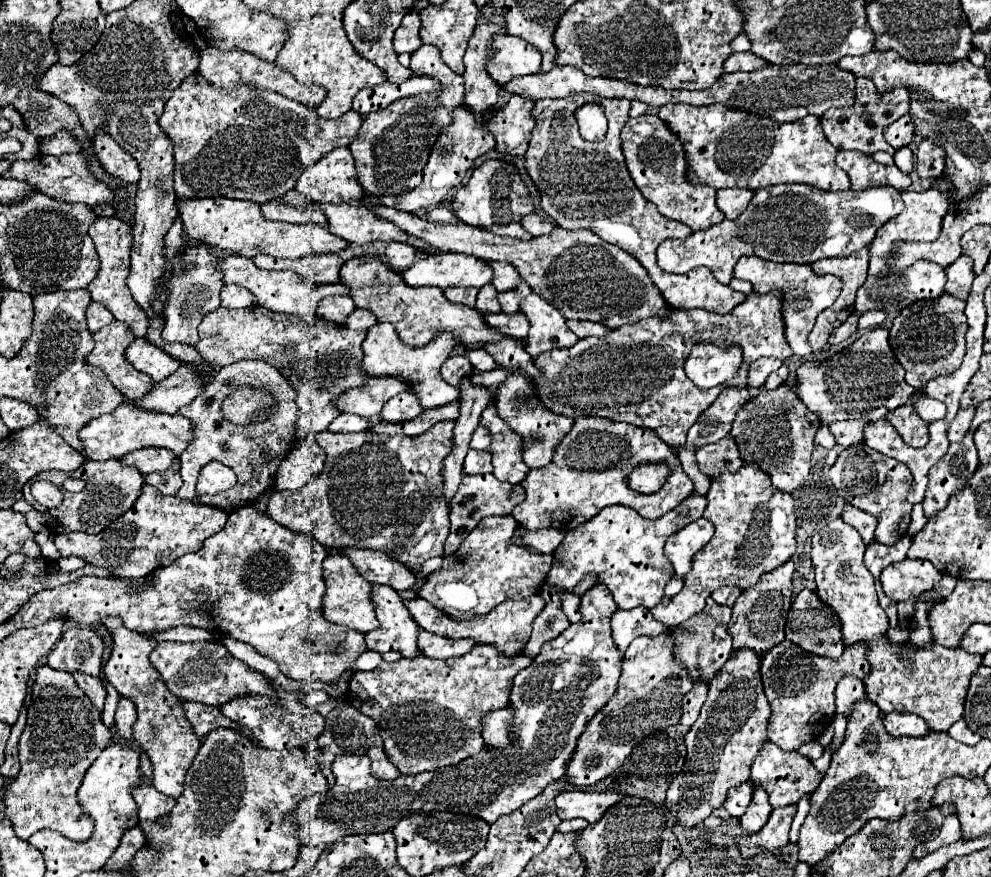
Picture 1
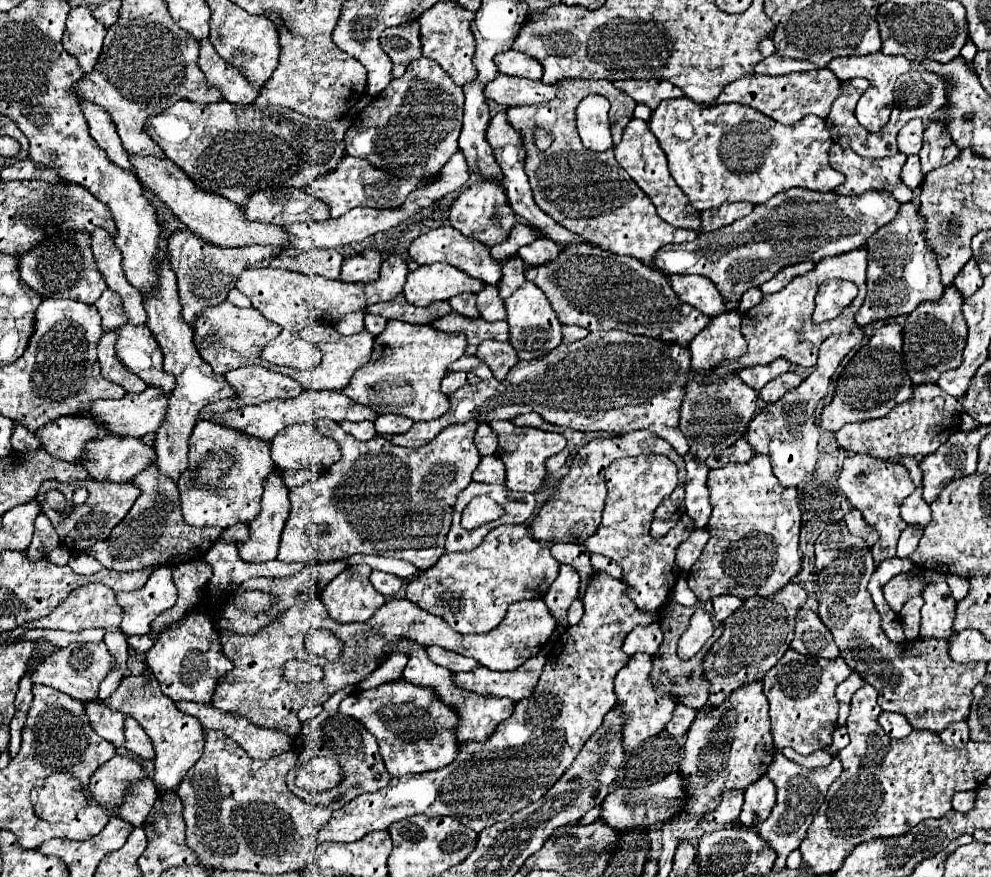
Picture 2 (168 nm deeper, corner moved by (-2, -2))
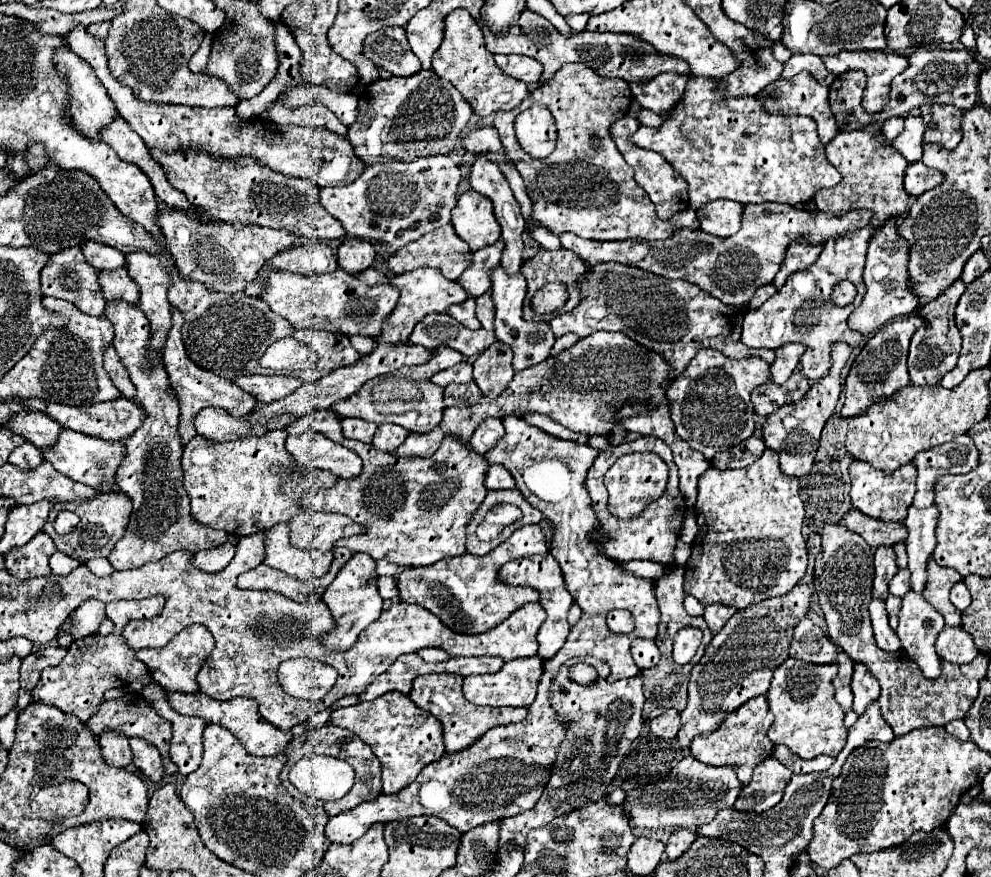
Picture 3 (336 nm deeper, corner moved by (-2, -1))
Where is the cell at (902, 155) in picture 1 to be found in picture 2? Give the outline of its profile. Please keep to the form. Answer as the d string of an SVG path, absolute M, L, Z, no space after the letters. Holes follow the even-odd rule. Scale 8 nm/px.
M909 156L909 158L907 158L907 162L903 164L901 180L903 180L911 190L915 190L915 188L923 182L923 174L921 174L921 168L919 168L919 156Z

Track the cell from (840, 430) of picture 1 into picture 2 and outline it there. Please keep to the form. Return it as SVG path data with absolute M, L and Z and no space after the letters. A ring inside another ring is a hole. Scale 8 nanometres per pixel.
M923 384L915 386L913 398L895 406L887 416L869 420L869 422L855 422L849 426L843 426L835 432L835 438L841 448L847 452L863 452L871 454L879 460L895 460L895 456L927 456L933 454L941 444L947 442L947 438L955 432L955 416L957 424L961 422L963 406L961 398L953 398L945 394L935 384Z

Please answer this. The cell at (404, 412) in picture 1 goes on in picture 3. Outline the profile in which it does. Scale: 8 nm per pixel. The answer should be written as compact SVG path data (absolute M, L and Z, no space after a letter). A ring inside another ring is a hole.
M381 425L373 437L373 447L377 451L393 453L407 439L407 435L409 433L405 433L405 429L399 425Z

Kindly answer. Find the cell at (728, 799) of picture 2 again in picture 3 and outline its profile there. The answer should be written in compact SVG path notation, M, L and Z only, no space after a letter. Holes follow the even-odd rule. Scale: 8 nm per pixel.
M687 755L679 761L679 765L657 783L649 783L647 787L639 787L627 793L623 803L625 811L631 817L631 825L643 829L697 829L703 823L713 821L715 813L727 807L733 807L735 799L739 797L743 783L737 779L729 765L713 767L697 761L693 755Z

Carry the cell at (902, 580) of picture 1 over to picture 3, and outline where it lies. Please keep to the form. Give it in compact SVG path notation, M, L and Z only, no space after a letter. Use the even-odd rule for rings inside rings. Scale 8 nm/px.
M889 595L887 601L885 601L885 609L887 609L887 615L889 615L889 627L895 629L897 627L897 613L901 609L901 599L895 597L895 595Z

